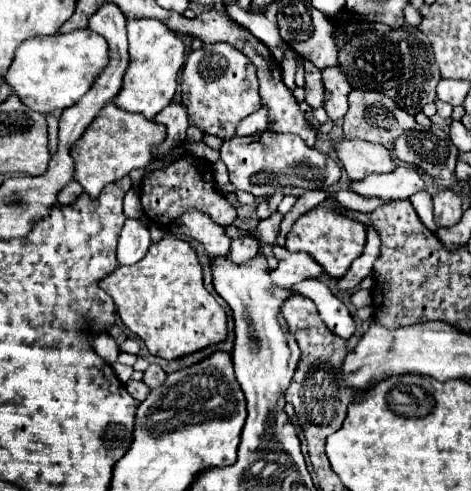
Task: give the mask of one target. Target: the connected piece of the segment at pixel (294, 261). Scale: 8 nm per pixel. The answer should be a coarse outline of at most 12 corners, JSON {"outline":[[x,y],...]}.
{"outline":[[275,246],[279,266],[271,278],[293,286],[319,278],[323,268],[309,254]]}

